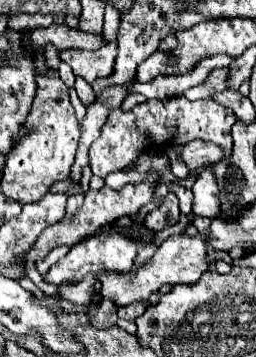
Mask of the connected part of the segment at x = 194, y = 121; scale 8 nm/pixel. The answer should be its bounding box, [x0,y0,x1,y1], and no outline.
[90,96,236,178]

